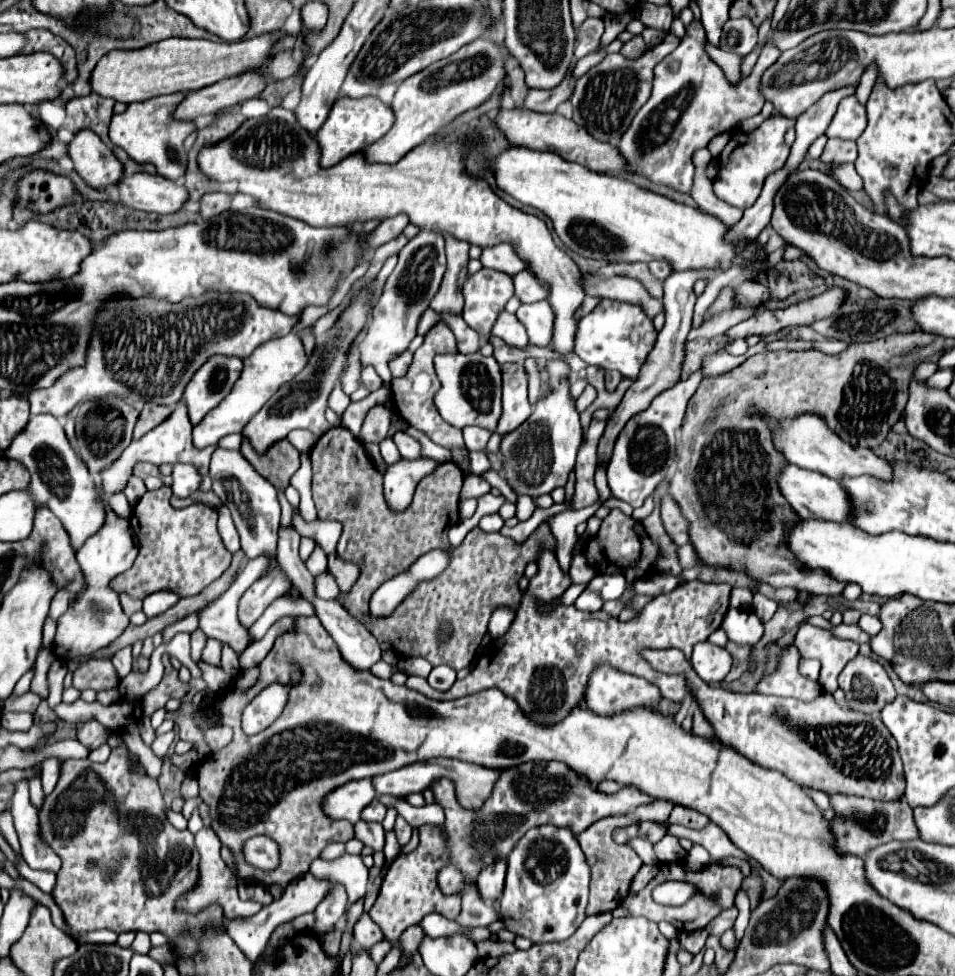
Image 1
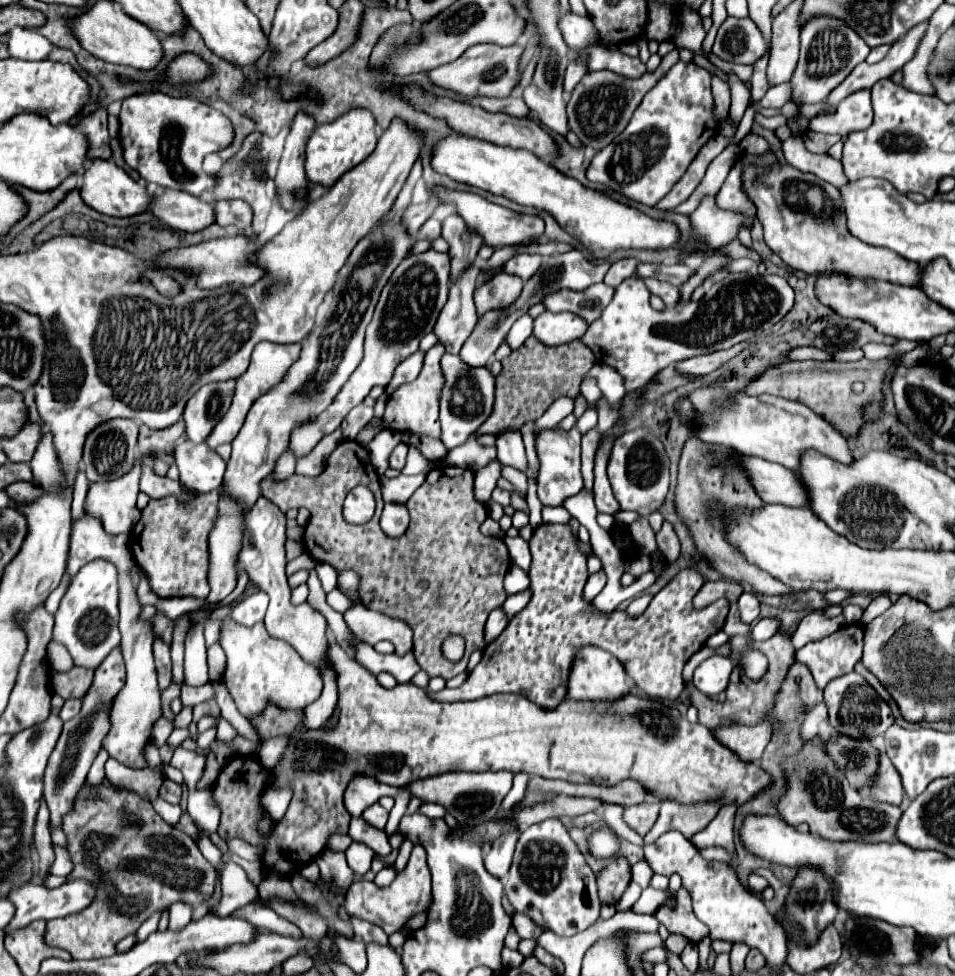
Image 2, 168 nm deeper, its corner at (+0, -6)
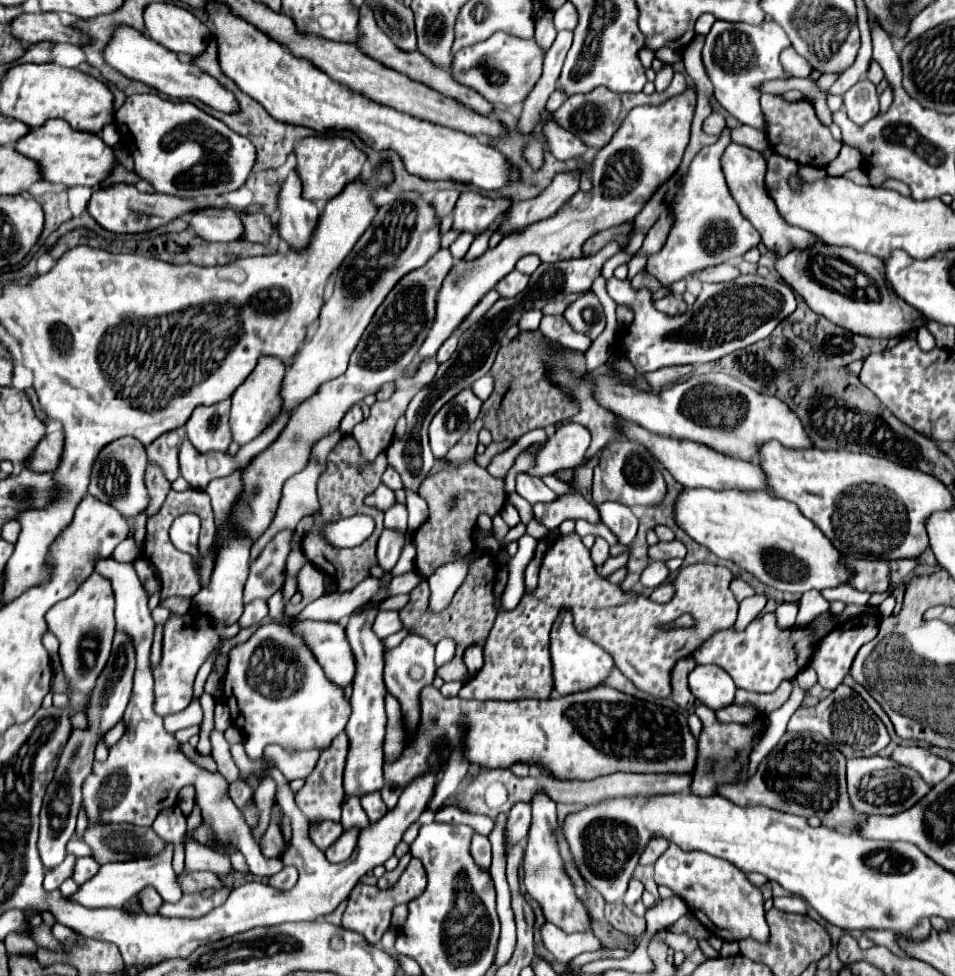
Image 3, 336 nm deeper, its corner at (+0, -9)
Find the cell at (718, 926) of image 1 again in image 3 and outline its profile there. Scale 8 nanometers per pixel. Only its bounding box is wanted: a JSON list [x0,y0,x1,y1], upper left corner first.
[655,843,769,943]

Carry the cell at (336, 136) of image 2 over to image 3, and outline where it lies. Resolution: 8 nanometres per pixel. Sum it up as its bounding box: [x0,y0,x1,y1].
[297,137,367,201]

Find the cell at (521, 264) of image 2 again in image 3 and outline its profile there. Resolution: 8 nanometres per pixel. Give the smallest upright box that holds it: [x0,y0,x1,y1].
[515,255,541,275]

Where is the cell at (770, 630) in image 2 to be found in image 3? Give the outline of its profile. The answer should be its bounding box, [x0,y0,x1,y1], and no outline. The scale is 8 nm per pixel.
[775,603,797,629]

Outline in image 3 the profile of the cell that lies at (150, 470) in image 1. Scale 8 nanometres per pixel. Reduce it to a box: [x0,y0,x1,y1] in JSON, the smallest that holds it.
[145,465,171,515]

